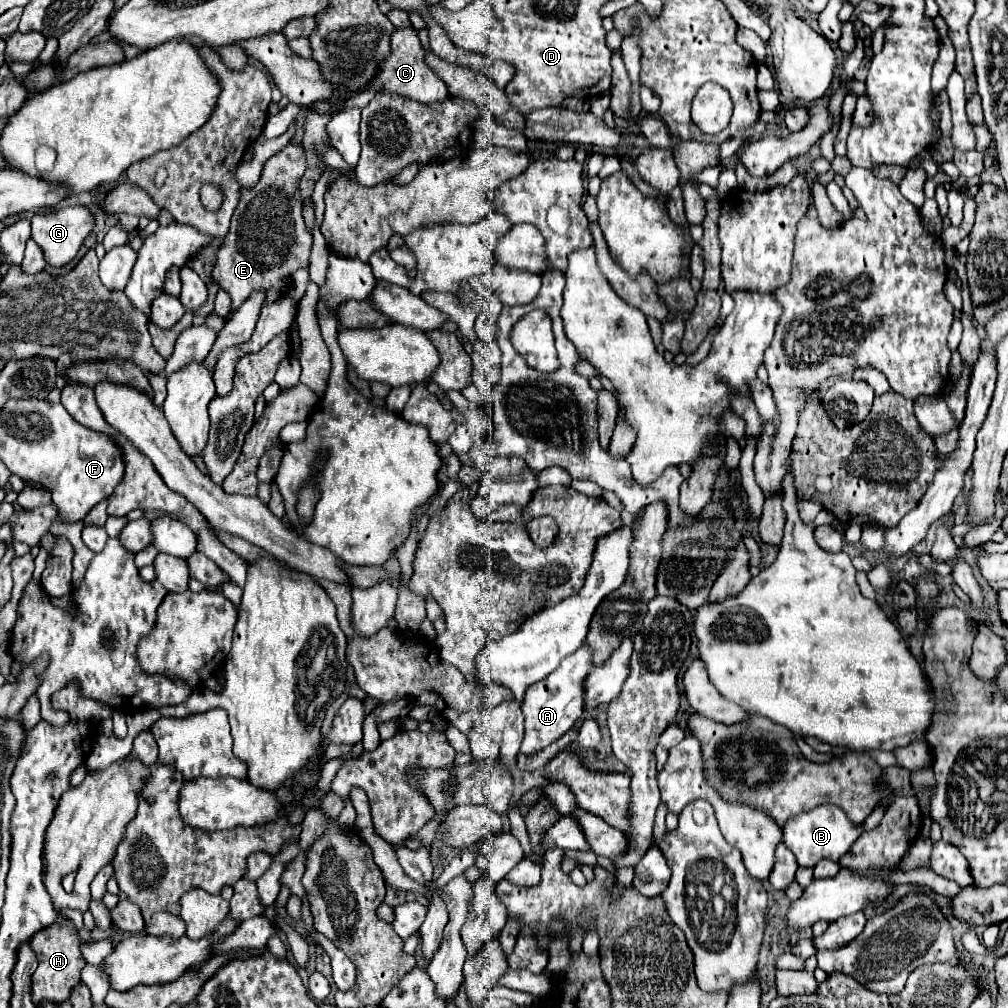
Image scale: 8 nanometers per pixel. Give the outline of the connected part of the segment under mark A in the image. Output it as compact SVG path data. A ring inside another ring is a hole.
M582 644L574 654L570 654L568 658L564 658L558 666L558 670L554 670L554 674L550 674L548 678L544 678L542 682L536 682L534 686L530 686L530 690L526 692L524 704L522 704L522 712L526 716L526 736L524 742L520 746L520 754L524 756L532 756L540 750L544 750L546 746L558 742L582 716L582 706L584 706L584 690L582 690L582 682L586 678L586 674L590 672L590 668L594 668L592 664L592 650L588 644Z

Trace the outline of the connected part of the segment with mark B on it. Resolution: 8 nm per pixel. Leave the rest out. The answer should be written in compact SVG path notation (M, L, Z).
M822 804L810 812L802 812L794 818L788 818L782 832L784 832L784 844L796 856L798 866L814 868L816 862L822 858L830 858L838 862L850 850L850 846L858 840L858 836L862 834L862 826L850 822L842 808L834 804Z

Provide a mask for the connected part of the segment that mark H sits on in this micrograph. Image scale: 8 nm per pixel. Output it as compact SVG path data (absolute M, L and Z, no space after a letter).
M64 918L58 920L58 924L48 926L32 936L30 946L34 946L34 952L38 954L38 968L32 974L32 1002L38 1004L42 1000L62 1004L70 998L70 990L78 986L80 972L86 966L86 960L80 952L80 938L76 934L76 928L66 922Z

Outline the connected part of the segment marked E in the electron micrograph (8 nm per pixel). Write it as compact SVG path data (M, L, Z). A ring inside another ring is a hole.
M290 144L266 162L262 178L254 188L240 192L230 232L218 250L212 272L214 282L230 294L232 310L236 310L254 290L264 290L266 302L282 298L288 290L292 272L308 266L312 234L304 226L302 202L296 188L304 170L302 146Z

